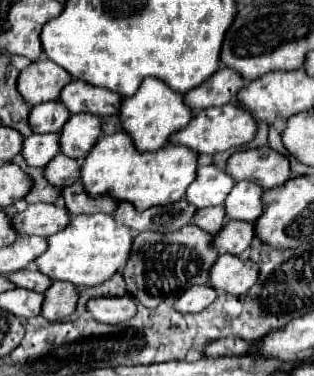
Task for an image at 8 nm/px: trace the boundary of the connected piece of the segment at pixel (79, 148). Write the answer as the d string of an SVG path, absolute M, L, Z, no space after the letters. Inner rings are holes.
M89 114L69 116L69 120L63 124L59 132L59 150L61 154L81 162L87 156L89 148L93 148L93 144L101 136L103 136L101 124L97 116Z

